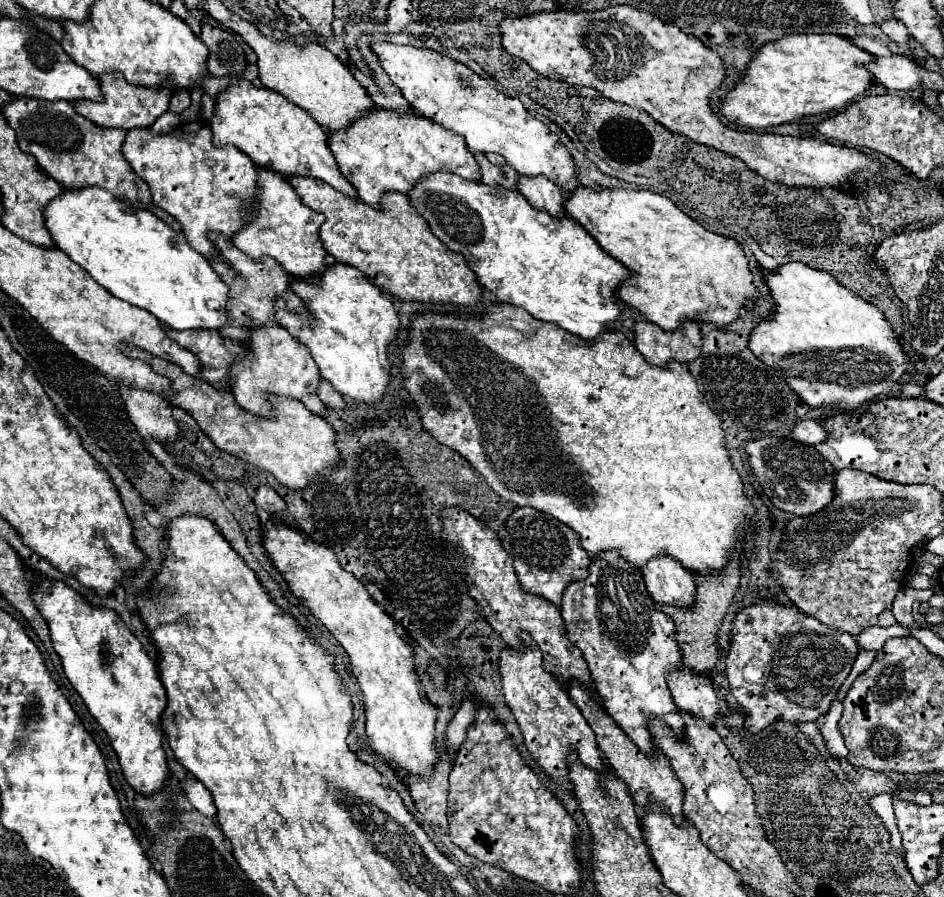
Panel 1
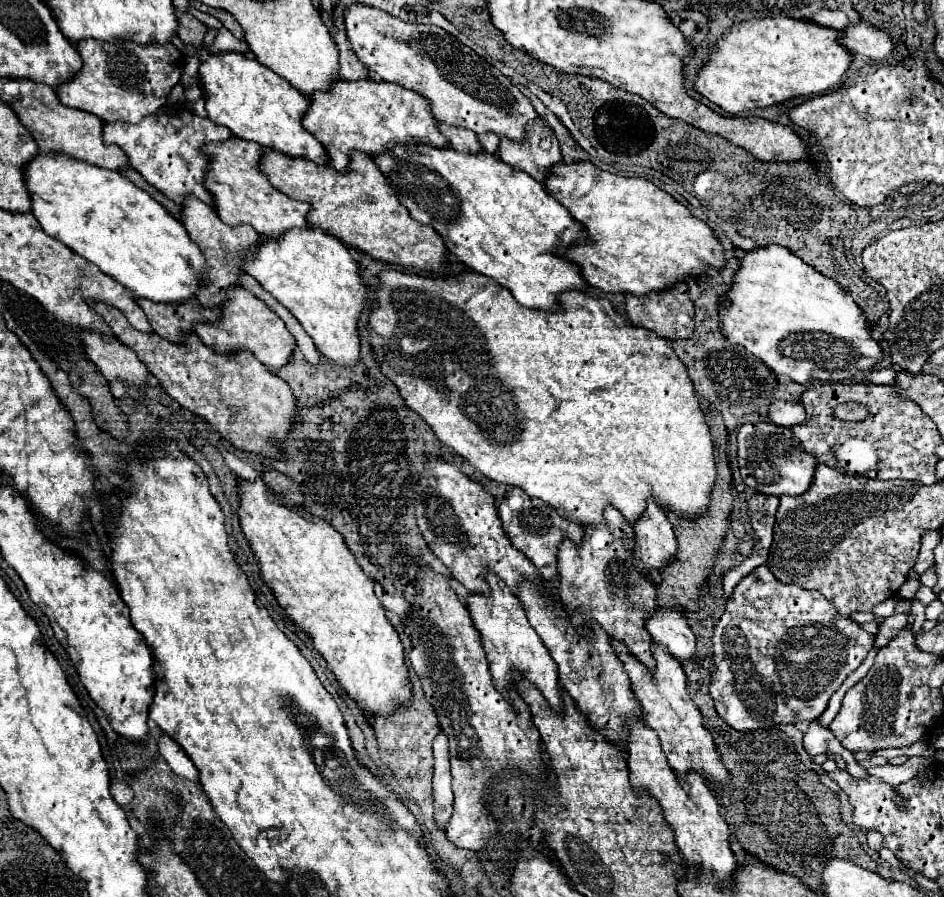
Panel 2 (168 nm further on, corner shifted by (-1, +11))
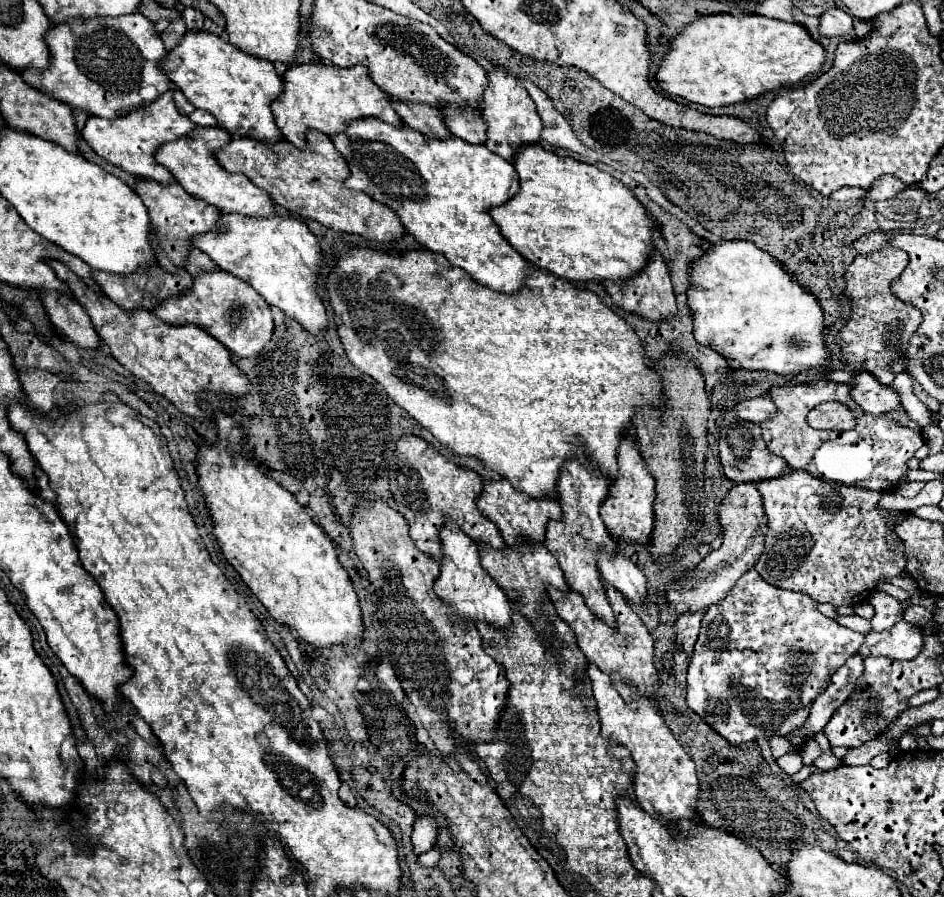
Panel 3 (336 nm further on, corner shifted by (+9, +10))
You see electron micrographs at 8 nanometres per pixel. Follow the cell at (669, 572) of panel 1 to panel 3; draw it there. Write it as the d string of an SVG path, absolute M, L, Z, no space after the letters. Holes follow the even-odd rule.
M628 432L624 434L624 438L620 440L616 458L618 458L618 476L614 484L608 488L608 496L600 506L600 516L608 532L614 534L616 538L624 542L636 542L636 540L646 542L654 530L652 504L656 498L656 490L654 490L654 478L636 446L634 434L628 434Z

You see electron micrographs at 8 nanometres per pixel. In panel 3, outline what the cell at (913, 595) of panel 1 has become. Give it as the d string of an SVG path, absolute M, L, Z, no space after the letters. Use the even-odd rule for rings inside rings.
M858 654L848 658L846 664L842 668L838 668L834 672L834 676L830 678L830 686L814 700L808 720L800 728L796 728L794 732L790 732L786 736L796 754L802 754L804 742L808 738L814 738L828 724L832 714L850 698L850 694L854 692L856 680L864 672L862 662L864 662L862 656L858 656Z

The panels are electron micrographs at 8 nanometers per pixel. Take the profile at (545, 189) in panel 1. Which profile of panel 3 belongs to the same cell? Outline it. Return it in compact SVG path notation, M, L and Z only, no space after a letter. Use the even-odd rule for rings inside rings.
M496 66L486 76L488 76L488 86L484 90L484 102L482 102L482 114L484 114L484 120L488 124L486 148L490 148L494 154L502 156L504 160L512 162L512 156L520 146L532 144L540 138L542 120L536 112L534 100L520 86L518 78L514 74L510 74L508 68Z

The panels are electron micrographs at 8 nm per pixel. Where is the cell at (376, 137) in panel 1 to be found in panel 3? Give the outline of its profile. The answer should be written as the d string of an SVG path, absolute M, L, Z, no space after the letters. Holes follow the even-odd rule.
M326 62L298 64L298 66L290 66L282 74L282 80L284 80L284 90L272 102L270 108L274 112L276 126L282 132L284 140L292 142L298 148L306 146L304 132L308 128L320 130L324 134L336 134L350 120L358 120L362 116L374 116L392 126L402 126L402 120L390 106L386 92L378 90L378 86L370 82L370 76L366 76L364 66L338 68Z

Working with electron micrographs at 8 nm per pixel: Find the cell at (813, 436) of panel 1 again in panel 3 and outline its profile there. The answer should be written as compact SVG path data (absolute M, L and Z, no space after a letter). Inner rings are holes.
M756 396L756 398L748 398L748 400L742 400L740 404L734 406L736 410L736 418L738 420L748 420L748 422L764 422L764 418L770 418L774 416L774 402L770 402L768 396Z

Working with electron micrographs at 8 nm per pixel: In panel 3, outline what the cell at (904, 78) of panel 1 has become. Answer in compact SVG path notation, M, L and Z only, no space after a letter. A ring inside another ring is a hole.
M830 8L820 16L818 32L826 38L852 38L852 16L840 8Z

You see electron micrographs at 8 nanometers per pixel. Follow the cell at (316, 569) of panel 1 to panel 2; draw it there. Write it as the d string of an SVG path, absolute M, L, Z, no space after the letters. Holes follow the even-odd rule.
M260 477L256 479L256 483L240 483L242 501L238 507L238 517L242 531L248 537L258 559L262 579L274 591L278 603L286 609L288 617L312 637L316 651L322 653L328 669L332 669L348 697L356 701L358 709L366 717L388 717L396 713L412 699L412 685L408 681L404 645L394 625L386 619L380 599L374 595L374 581L360 569L354 555L344 545L344 539L336 529L332 529L332 525L320 521L316 515L310 515L300 507L286 507L278 499L266 495L274 493L268 491Z

